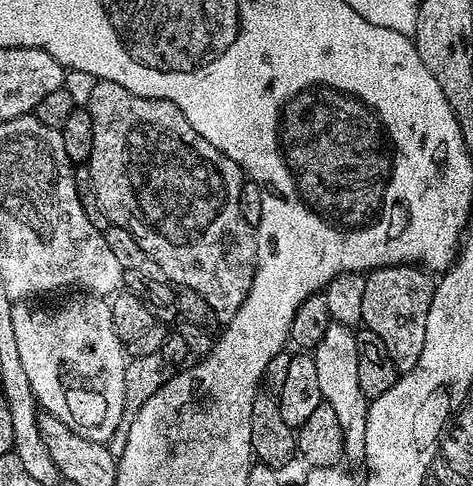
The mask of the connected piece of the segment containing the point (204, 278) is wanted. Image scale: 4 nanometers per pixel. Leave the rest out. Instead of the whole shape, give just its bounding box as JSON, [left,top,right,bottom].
[86,80,258,324]

